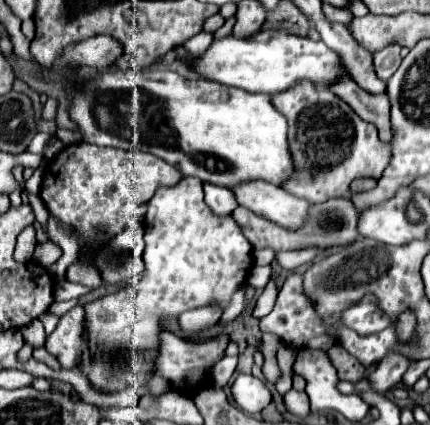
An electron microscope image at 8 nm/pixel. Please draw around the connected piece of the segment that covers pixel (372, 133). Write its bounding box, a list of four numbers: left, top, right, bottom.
[273,82,391,202]

